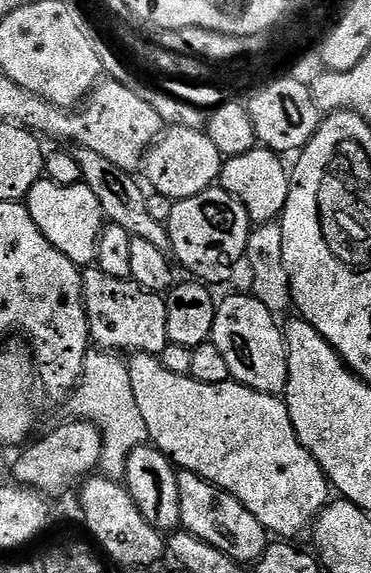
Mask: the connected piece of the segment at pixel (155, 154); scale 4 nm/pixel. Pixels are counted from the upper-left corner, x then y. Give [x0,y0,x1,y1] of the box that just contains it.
[141,127,224,200]

